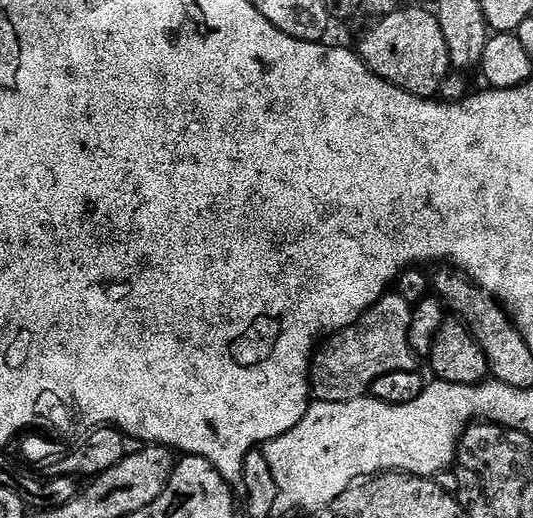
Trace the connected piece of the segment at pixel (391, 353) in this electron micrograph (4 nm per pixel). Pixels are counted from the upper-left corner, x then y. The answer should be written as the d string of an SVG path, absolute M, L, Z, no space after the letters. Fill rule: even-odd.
M388 292L349 328L330 335L311 359L311 393L314 401L357 400L370 391L373 380L378 380L380 376L416 369L417 356L409 344L412 309L413 306L399 294Z

